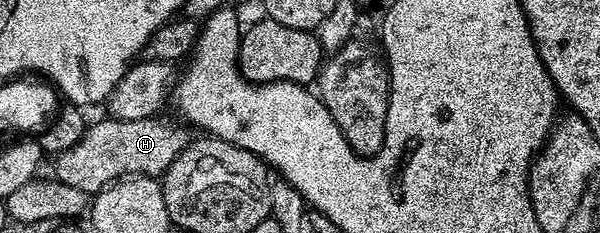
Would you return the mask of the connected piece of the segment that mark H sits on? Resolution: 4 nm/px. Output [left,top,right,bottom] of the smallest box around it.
[53,117,192,193]

